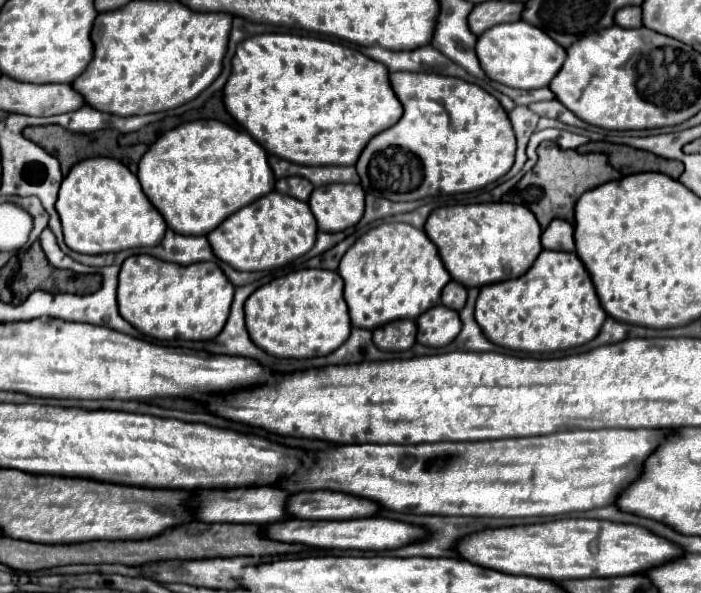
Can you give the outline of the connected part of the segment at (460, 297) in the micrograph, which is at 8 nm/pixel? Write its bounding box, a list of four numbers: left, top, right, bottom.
[442,280,466,310]

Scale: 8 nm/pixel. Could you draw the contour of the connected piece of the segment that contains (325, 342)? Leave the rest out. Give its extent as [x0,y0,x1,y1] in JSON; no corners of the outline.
[244,270,350,358]

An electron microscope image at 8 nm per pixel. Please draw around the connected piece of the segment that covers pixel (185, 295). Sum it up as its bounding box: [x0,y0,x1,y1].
[118,254,234,340]

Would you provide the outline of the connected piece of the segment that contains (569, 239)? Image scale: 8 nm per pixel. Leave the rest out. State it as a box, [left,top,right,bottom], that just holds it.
[542,220,574,252]

